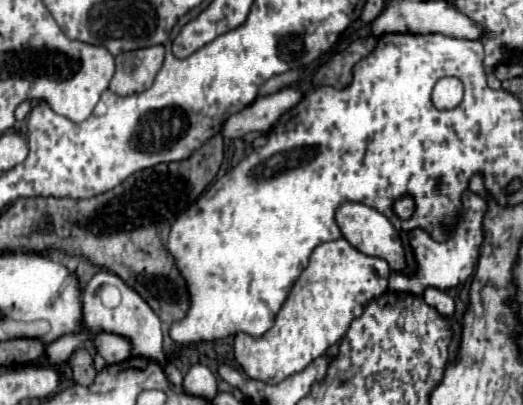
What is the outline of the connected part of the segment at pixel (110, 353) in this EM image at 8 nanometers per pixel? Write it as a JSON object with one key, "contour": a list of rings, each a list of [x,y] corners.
{"contour":[[[98,334],[94,338],[94,346],[98,354],[108,362],[108,364],[118,364],[130,358],[130,342],[122,336],[116,334]]]}

